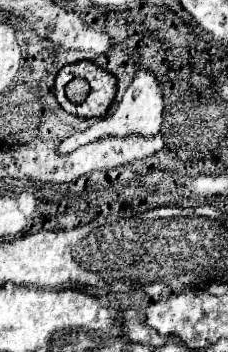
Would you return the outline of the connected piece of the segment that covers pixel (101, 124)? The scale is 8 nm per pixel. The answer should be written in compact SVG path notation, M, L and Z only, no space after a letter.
M138 69L134 81L130 83L130 87L126 89L122 101L118 103L116 111L112 115L108 115L106 119L98 121L96 125L92 125L90 129L86 129L84 133L74 133L72 137L68 137L66 141L62 141L58 145L60 153L70 153L74 149L78 149L78 145L86 145L92 141L98 141L102 137L154 137L164 123L164 97L162 97L162 89L160 83L156 81L156 77L150 71L142 71Z

